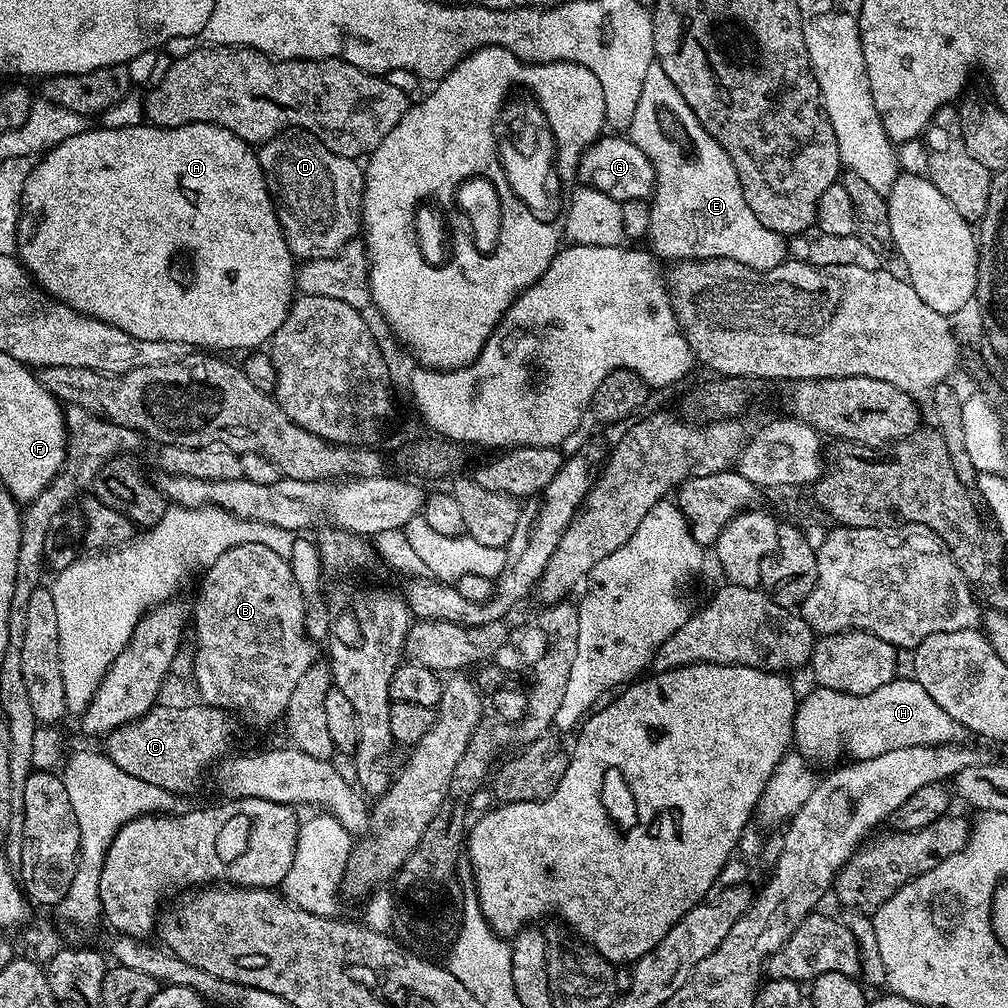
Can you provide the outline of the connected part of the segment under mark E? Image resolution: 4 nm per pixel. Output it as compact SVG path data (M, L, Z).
M654 62L646 70L642 98L626 135L650 158L656 171L646 244L657 257L666 256L670 262L730 258L759 272L774 270L789 259L787 239L754 218L730 154L704 129L660 64Z

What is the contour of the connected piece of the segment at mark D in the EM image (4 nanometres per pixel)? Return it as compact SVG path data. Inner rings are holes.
M292 130L287 134L278 135L274 139L268 140L264 144L259 145L256 157L262 166L262 174L266 178L268 193L272 199L272 205L276 211L278 222L284 231L284 237L288 243L288 249L292 251L293 257L295 257L297 261L330 260L334 256L341 255L344 247L349 244L351 240L355 240L361 235L362 213L364 210L364 170L359 159L351 160L342 154L334 154L334 150L326 150L326 146L322 146L322 142L318 139L318 137L311 136L310 133L301 132L299 130Z

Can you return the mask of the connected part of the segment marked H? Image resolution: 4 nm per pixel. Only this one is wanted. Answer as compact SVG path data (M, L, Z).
M897 678L886 686L878 686L870 694L855 696L838 690L830 690L819 686L813 687L808 697L801 699L796 706L792 739L795 751L805 760L816 764L832 764L843 752L849 752L853 761L878 758L878 754L886 754L890 750L906 750L910 746L938 746L939 744L964 744L970 733L962 725L950 718L916 679Z

